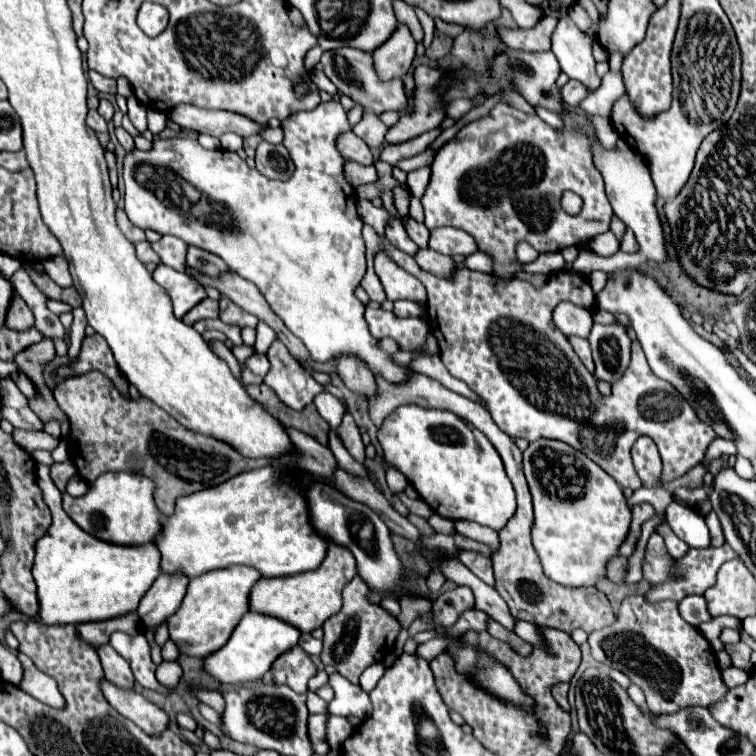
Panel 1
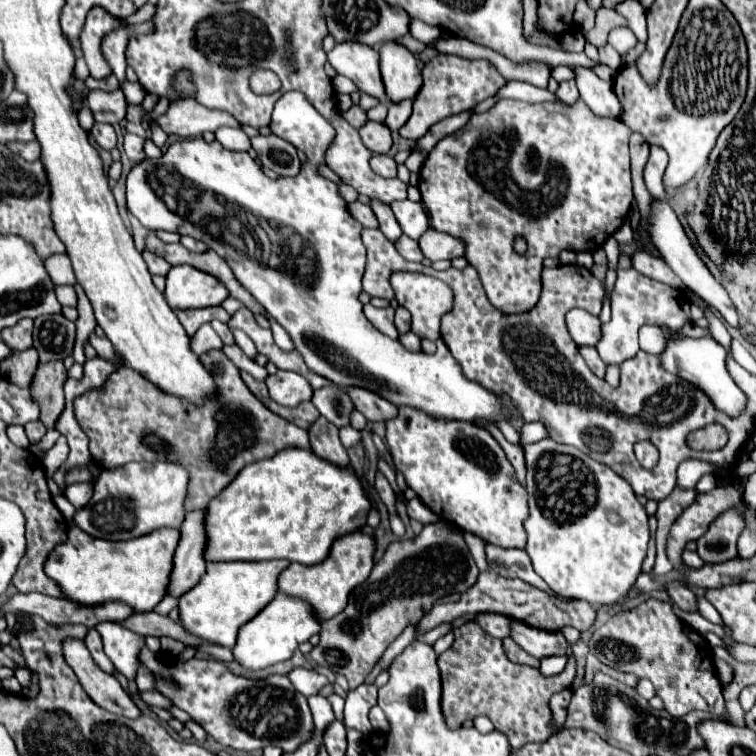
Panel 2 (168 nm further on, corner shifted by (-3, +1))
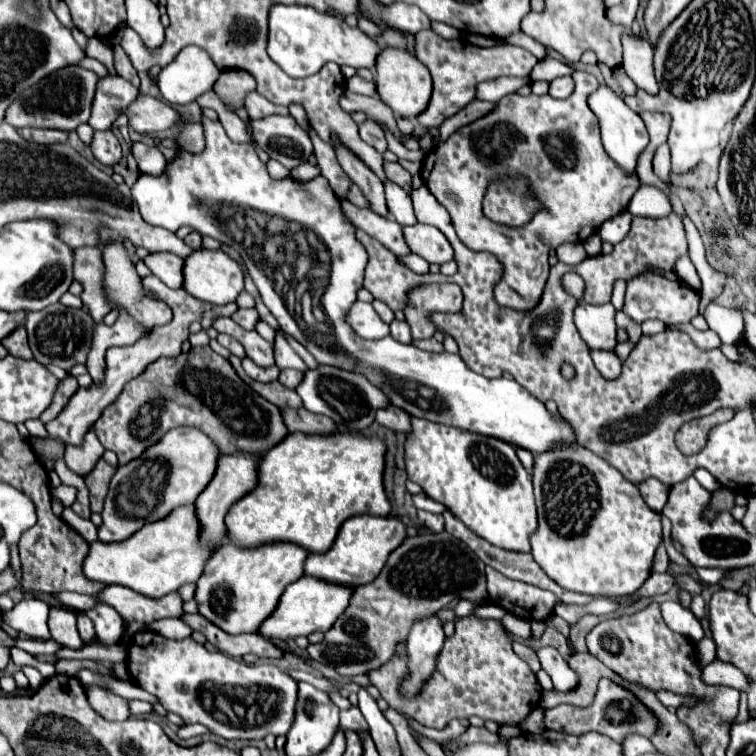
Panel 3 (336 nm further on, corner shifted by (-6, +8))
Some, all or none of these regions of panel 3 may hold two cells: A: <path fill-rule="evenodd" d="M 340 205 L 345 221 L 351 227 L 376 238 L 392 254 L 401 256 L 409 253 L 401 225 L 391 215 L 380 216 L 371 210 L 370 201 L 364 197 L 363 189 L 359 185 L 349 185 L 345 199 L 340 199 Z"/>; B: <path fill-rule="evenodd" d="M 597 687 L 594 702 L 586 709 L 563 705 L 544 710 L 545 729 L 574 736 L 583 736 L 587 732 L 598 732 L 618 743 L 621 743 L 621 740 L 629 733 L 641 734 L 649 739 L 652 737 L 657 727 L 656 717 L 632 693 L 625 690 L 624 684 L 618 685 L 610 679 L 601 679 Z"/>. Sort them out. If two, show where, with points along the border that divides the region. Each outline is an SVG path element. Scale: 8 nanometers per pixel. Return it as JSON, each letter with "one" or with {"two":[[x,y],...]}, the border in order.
{"A":{"two":[[345,199],[358,207],[369,207]]},"B":"one"}

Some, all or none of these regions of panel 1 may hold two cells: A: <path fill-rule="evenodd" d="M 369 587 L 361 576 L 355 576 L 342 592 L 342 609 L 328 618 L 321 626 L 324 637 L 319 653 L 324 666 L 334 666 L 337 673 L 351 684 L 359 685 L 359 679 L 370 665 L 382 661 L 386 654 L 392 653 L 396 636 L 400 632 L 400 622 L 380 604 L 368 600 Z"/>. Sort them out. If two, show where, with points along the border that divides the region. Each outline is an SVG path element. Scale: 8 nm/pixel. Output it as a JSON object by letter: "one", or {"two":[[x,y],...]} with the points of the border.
{"A":"one"}

